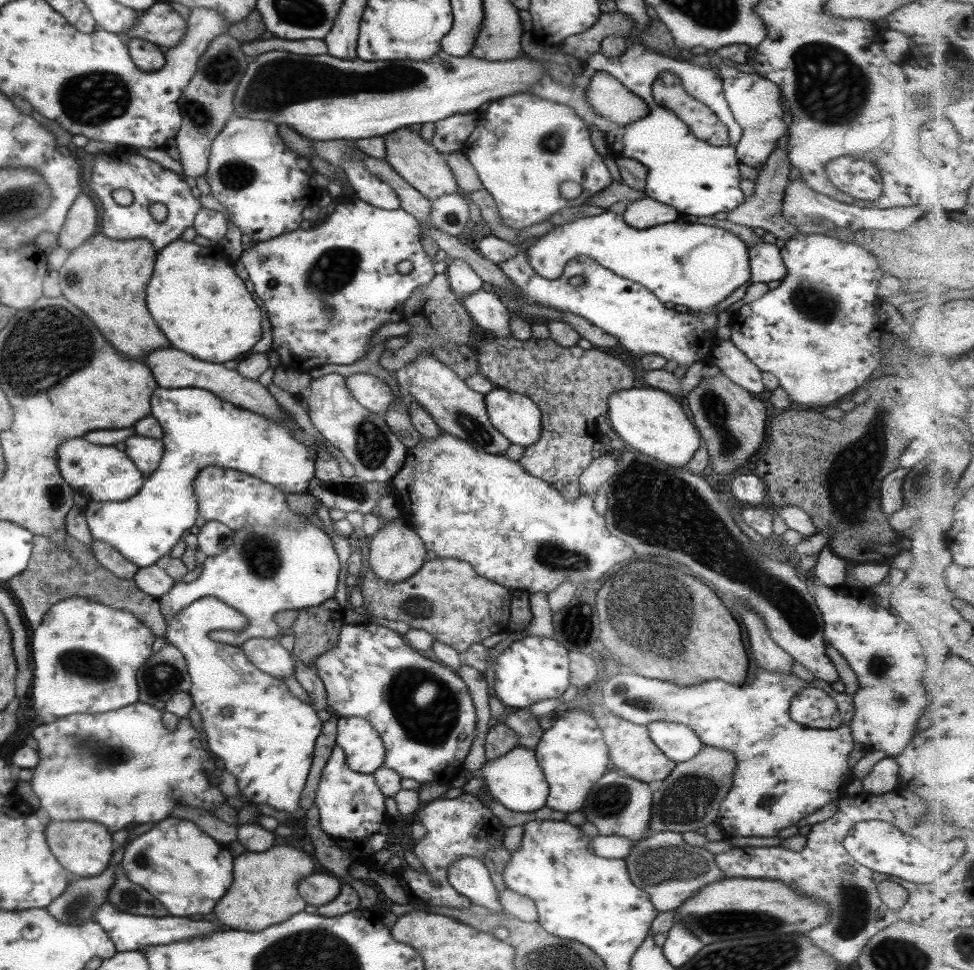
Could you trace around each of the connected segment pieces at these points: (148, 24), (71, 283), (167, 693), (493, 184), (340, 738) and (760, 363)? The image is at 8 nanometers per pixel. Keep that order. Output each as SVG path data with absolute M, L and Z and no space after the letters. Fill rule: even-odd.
M154 2L149 8L138 12L135 24L120 36L145 39L151 44L173 48L179 46L181 37L185 35L187 22L169 6L169 3Z
M91 236L79 248L69 252L58 269L58 285L73 306L77 306L101 332L101 336L127 360L143 362L147 352L169 348L165 336L157 330L145 308L145 284L153 272L156 251L148 240L109 240ZM105 284L105 286L103 286ZM89 292L89 302L85 294Z
M167 641L137 669L136 683L136 701L150 705L165 702L178 692L189 692L191 686L183 655Z
M513 94L487 103L480 111L476 128L466 138L462 153L467 157L482 184L494 200L501 222L509 228L521 230L531 224L547 221L551 214L563 206L575 206L583 200L601 192L614 180L605 161L595 152L591 144L589 128L567 105L559 104L531 94ZM571 180L581 186L581 193L567 200L559 194L559 184Z
M365 718L336 719L334 744L343 751L345 762L353 772L372 774L383 764L385 747L378 732Z
M795 234L779 248L787 274L780 284L763 296L743 304L731 317L730 340L761 373L769 372L779 381L778 388L787 393L791 403L803 406L825 406L864 385L867 376L882 364L878 349L880 334L885 331L876 315L879 298L875 291L882 272L871 252L854 242L835 240L827 234Z

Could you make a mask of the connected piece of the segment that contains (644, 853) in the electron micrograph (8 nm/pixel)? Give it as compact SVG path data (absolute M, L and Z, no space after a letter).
M657 832L637 841L623 861L633 885L649 895L653 910L659 913L675 910L683 900L688 900L693 892L697 892L699 887L724 878L709 851L686 844L681 833L677 832Z

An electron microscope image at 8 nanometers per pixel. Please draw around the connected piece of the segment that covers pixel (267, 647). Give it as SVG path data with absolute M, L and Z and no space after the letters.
M251 638L240 646L246 659L261 672L276 679L287 678L293 674L292 656L275 638Z

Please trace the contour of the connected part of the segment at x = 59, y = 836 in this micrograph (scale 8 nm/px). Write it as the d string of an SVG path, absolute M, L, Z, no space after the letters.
M49 821L45 826L45 840L58 864L73 878L97 876L106 870L111 858L112 839L106 828L90 821Z

